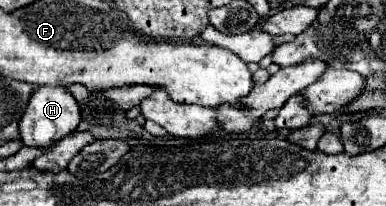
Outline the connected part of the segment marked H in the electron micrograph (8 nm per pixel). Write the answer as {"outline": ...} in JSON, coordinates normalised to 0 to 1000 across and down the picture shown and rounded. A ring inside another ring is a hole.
{"outline":[[[93,422],[93,442],[78,471],[73,529],[52,578],[52,675],[67,714],[130,714],[135,694],[155,684],[166,655],[192,646],[207,597],[207,510],[197,481],[166,432],[166,422]]]}

